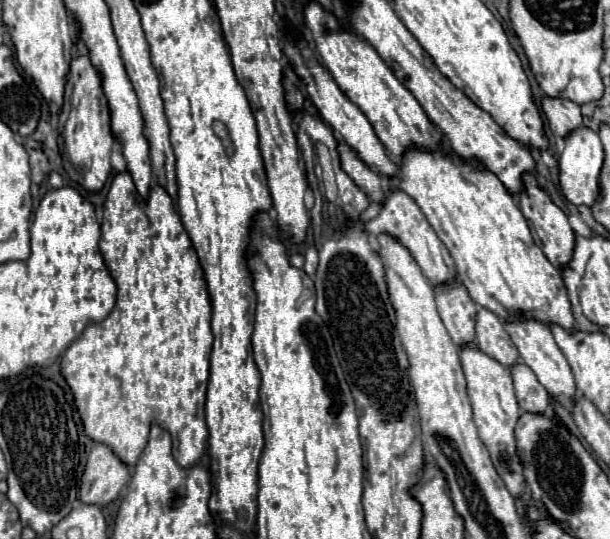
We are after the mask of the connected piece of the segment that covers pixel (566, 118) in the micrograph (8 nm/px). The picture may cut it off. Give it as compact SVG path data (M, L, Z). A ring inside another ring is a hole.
M545 97L543 99L543 111L549 119L549 127L555 133L555 137L567 137L571 131L583 127L581 109L573 101L559 99L559 97L557 99Z

